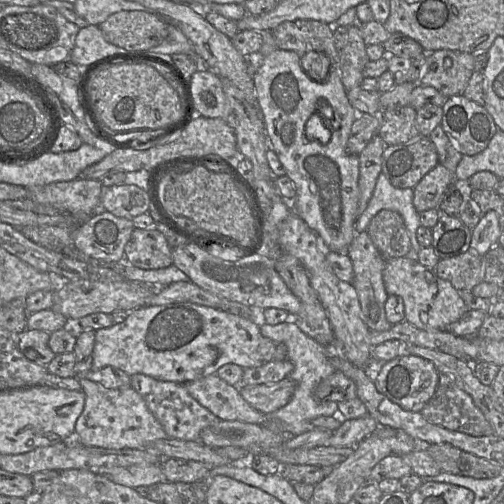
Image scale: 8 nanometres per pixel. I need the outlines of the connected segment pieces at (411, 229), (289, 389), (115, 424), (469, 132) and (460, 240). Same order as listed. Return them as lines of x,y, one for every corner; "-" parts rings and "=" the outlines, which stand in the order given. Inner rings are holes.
380,173
367,208
355,222
355,232
367,231
371,219
382,209
397,211
403,218
411,243
411,250
406,257
418,260
421,249
417,241
417,229
421,226
419,213
413,204
412,188
394,187
384,173
=
288,377
274,384
240,387
239,391
253,408
269,415
291,400
295,387
295,382
=
80,377
79,381
85,393
85,404
75,424
75,439
83,446
107,450
146,449
150,443
168,438
143,397
132,386
108,389
85,377
=
463,94
448,98
442,109
441,127
463,155
485,150
499,130
486,107
=
439,213
437,224
432,230
432,245
440,259
448,259
467,252
471,243
471,230
463,224
458,217
451,217
445,213

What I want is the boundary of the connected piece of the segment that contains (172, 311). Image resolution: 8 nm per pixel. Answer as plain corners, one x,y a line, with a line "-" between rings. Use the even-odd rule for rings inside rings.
191,302
141,306
129,312
123,322
95,330
91,369
111,366
129,376
144,374
157,380
183,384
216,373
221,366
228,363
242,368
259,367
273,359
279,344
261,334
260,322
257,316
240,316

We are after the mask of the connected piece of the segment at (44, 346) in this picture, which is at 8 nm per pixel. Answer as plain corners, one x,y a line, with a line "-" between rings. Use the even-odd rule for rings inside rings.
26,329
14,336
19,350
33,362
46,366
56,355
48,345
50,333
46,331

